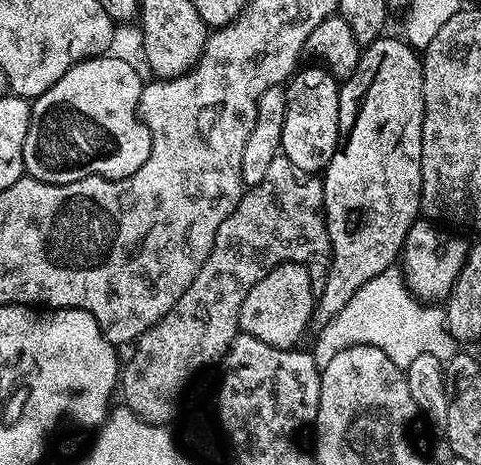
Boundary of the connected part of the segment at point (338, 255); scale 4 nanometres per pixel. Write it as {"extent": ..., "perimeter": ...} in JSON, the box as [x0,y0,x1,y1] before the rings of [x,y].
{"extent":[316,37,424,321],"perimeter":[[[379,37],[369,44],[368,51],[382,55],[374,80],[366,87],[362,108],[350,127],[350,136],[335,151],[332,161],[321,176],[326,213],[326,228],[330,234],[332,260],[328,265],[326,287],[316,299],[316,315],[329,321],[344,309],[354,291],[387,267],[395,266],[406,244],[408,229],[419,218],[422,205],[422,130],[424,129],[424,77],[419,52],[409,43],[398,39]]]}

